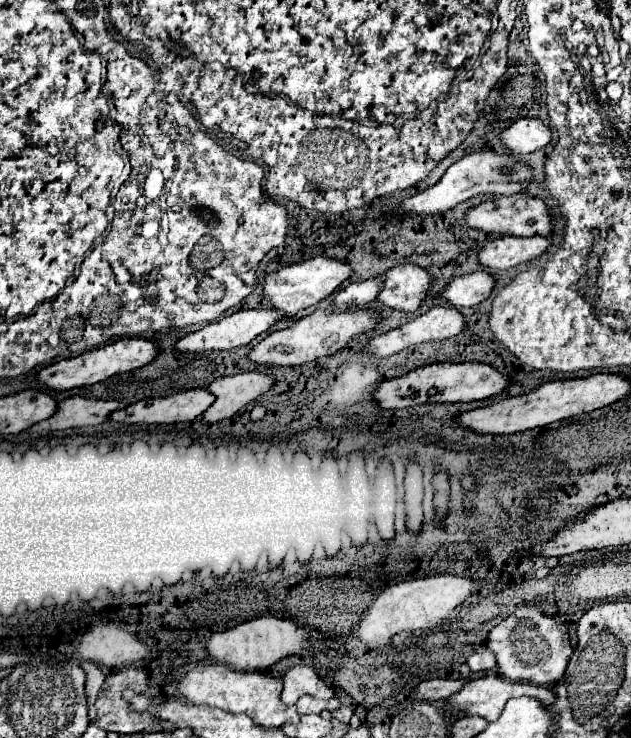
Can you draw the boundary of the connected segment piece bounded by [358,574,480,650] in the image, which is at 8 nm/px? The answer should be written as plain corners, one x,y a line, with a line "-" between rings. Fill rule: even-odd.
432,576
420,580
408,580
388,586
372,604
370,612
362,618
358,628
358,638
368,646
368,650
380,650
392,642
400,632
432,632
438,630
456,606
460,606
470,594
478,592
478,582
462,576

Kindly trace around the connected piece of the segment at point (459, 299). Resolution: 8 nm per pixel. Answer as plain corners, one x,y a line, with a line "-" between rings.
472,272
472,274
466,274
466,276
454,278
440,296
456,308
476,306
490,296
490,292
494,290
494,284
496,284
496,280
494,280
492,274

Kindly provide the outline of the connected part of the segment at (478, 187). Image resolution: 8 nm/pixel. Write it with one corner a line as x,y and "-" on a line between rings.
472,152
466,154
462,160
452,164
442,180
434,184
432,188
408,198
404,204
396,208
396,214
438,214
454,208
460,202
466,202
478,194
492,194
492,196
512,196
516,192
522,192
526,184
532,182
532,168
528,162
520,162
512,154
498,154
498,152

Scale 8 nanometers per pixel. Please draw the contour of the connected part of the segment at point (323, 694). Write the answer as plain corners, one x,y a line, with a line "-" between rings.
296,666
284,674
284,690
282,690
282,702
292,706
298,702
300,696
308,694
320,700
330,700
334,692
318,678
318,674
308,666

